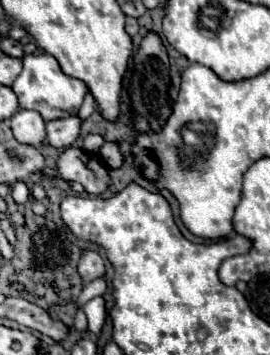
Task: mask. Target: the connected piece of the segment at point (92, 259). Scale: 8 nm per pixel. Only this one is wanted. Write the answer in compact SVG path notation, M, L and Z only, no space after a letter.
M83 251L81 253L81 259L79 259L79 275L83 277L83 283L89 283L95 277L103 277L105 275L103 259L99 257L97 251Z

